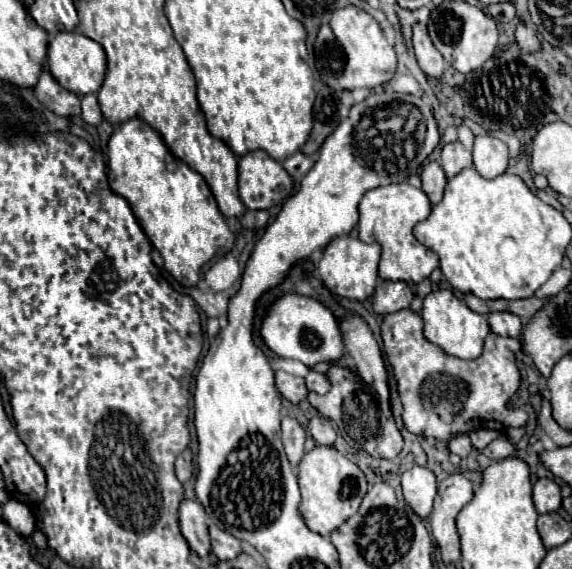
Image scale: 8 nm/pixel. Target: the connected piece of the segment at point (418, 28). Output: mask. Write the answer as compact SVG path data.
M417 23L413 27L413 49L415 49L417 63L425 71L425 75L431 79L441 79L441 75L445 71L443 55L435 49L435 45L431 43L431 39L427 35L427 27L421 23Z

